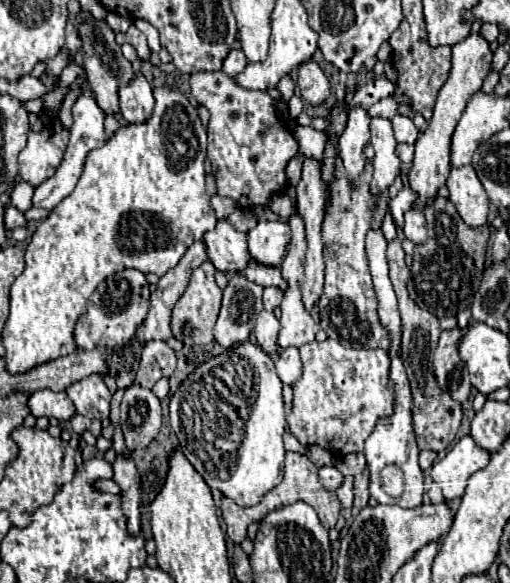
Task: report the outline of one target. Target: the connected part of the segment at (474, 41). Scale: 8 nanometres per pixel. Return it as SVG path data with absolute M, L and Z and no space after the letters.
M470 34L464 42L452 48L452 70L438 92L438 100L434 106L434 116L428 122L428 130L416 140L416 152L412 160L412 168L408 174L408 186L416 192L416 202L412 208L424 208L430 206L438 194L438 190L446 184L446 178L450 174L450 138L454 132L454 126L458 124L458 118L462 116L468 100L472 94L476 94L484 82L484 78L490 74L490 62L492 52L488 48L488 42L480 34Z

